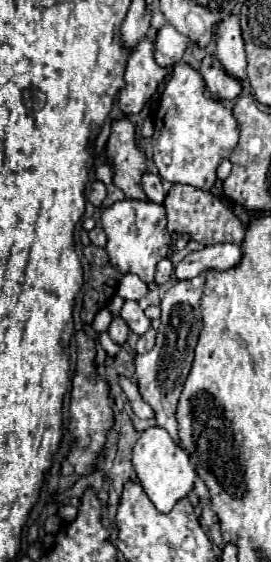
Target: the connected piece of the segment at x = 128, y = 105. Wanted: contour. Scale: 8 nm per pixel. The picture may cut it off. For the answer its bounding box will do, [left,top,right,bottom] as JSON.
[117,37,171,115]

